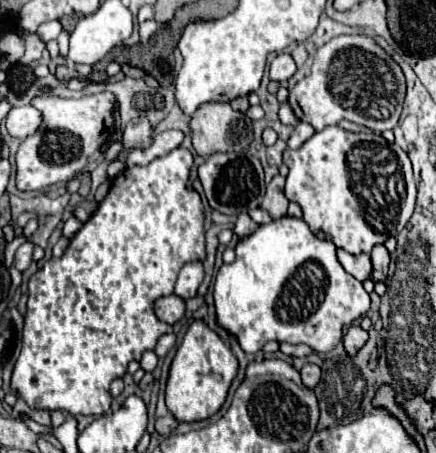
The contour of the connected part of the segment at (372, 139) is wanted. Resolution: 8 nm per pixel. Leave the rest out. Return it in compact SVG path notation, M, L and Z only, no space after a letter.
M327 126L325 130L315 132L299 150L287 148L283 152L283 162L289 166L285 196L301 206L303 220L319 238L329 238L337 248L343 248L349 254L369 254L373 246L395 236L413 214L417 188L411 162L399 146L395 148L375 132L353 134L339 126Z

